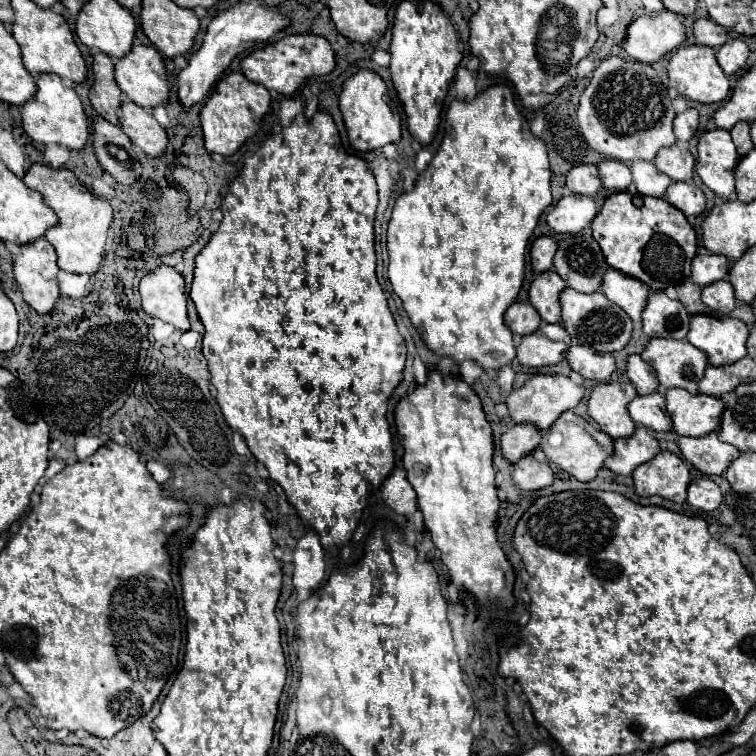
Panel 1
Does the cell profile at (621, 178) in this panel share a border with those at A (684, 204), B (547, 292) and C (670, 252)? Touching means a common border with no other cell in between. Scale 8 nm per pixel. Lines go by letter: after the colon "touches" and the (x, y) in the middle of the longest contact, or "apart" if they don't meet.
A: apart
B: apart
C: touches (622, 190)

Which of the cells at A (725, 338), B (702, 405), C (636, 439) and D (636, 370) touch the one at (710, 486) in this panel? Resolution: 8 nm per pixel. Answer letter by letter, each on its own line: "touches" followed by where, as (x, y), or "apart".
A: apart
B: apart
C: apart
D: apart

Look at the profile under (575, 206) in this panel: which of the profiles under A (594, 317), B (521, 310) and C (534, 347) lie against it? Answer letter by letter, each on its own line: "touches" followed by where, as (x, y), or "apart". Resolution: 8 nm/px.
A: apart
B: apart
C: apart

